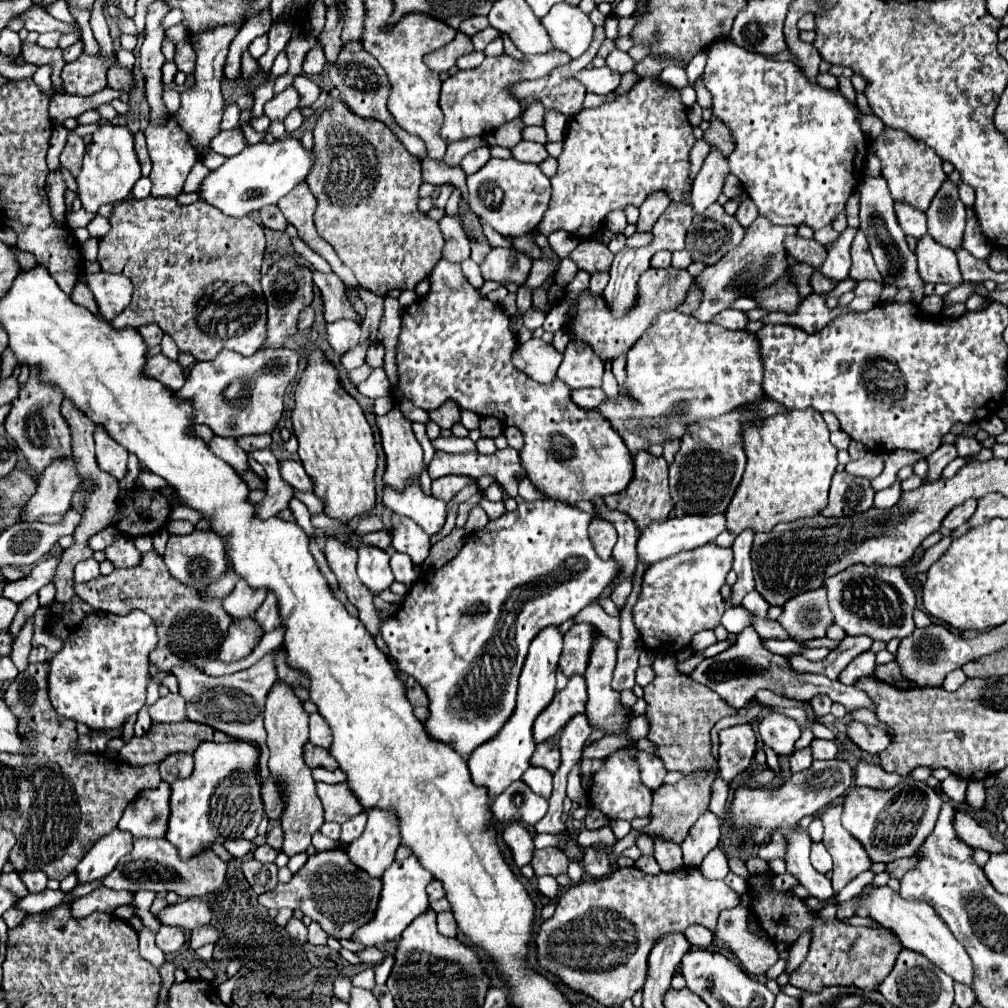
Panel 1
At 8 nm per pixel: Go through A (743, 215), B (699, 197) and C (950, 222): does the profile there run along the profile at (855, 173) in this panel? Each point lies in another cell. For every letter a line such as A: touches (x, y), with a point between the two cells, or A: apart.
A: touches (754, 204)
B: touches (727, 165)
C: apart

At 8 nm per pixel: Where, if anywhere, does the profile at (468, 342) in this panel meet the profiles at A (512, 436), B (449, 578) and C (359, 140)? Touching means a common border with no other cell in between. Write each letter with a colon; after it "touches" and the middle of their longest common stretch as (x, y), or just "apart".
A: touches (520, 432)
B: touches (558, 501)
C: touches (434, 267)

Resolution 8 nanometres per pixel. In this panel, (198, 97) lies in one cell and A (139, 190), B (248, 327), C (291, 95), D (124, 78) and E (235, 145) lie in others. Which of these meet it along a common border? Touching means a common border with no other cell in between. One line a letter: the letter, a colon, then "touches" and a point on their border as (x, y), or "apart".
A: touches (151, 185)
B: touches (162, 196)
C: apart
D: apart
E: touches (213, 138)

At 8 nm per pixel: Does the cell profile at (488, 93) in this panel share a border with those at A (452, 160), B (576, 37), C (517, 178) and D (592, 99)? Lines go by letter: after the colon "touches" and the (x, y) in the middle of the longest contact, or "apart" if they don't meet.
A: touches (466, 138)
B: touches (564, 52)
C: apart
D: apart

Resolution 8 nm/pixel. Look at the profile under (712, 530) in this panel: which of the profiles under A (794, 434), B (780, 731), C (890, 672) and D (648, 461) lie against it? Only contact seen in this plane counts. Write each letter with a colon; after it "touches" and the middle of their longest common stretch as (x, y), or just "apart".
A: touches (725, 520)
B: apart
C: apart
D: touches (653, 522)

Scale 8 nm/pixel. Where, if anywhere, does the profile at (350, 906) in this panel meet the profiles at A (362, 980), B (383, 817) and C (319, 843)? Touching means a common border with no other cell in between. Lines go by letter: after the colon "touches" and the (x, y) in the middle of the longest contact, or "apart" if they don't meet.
A: apart
B: touches (360, 868)
C: touches (330, 849)

